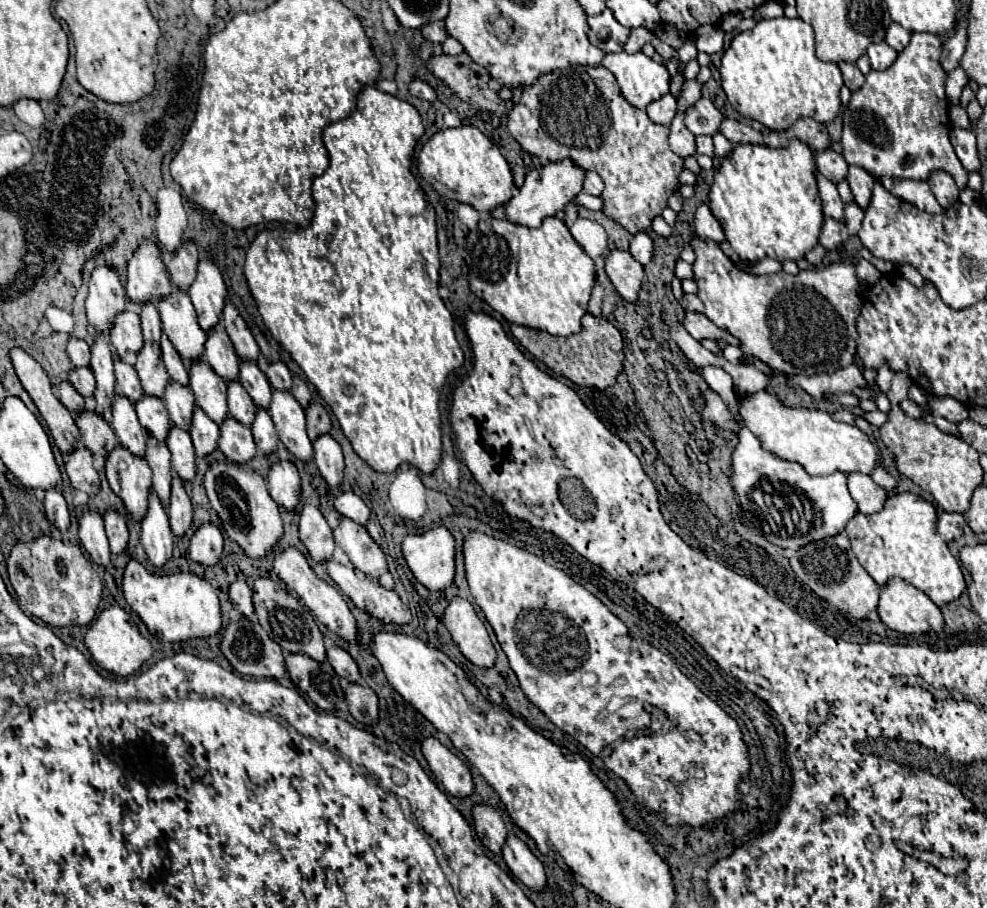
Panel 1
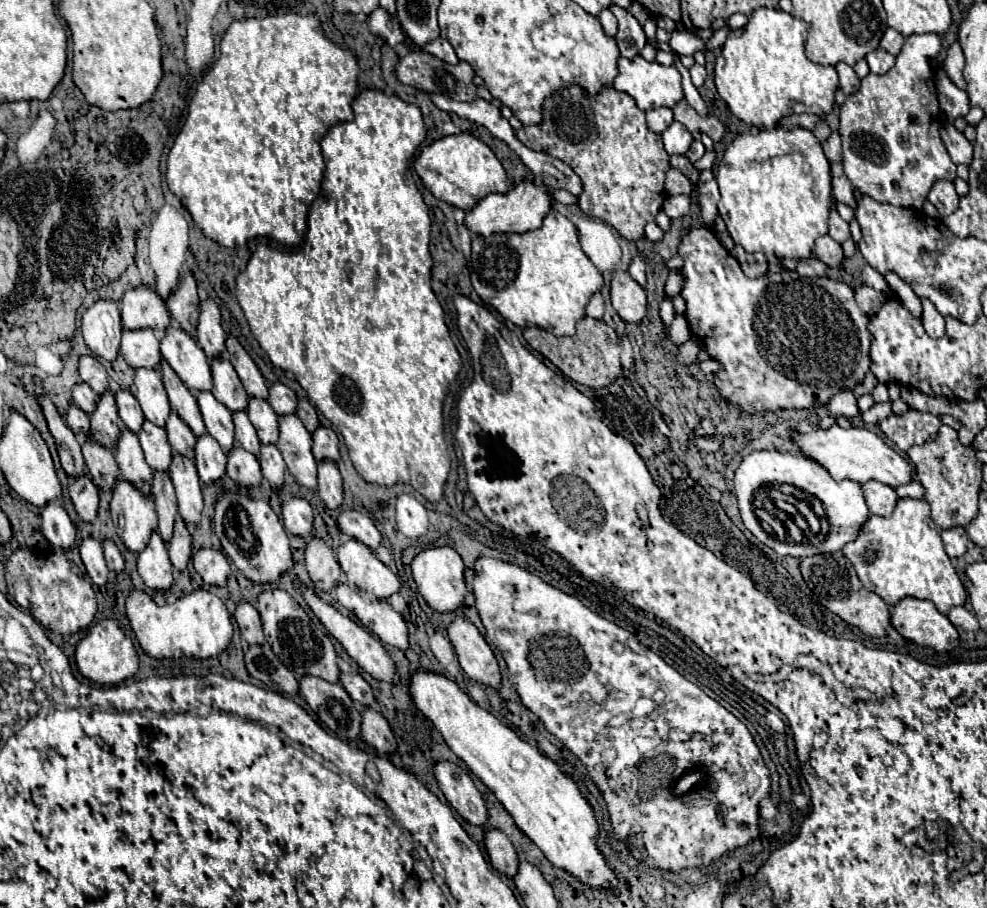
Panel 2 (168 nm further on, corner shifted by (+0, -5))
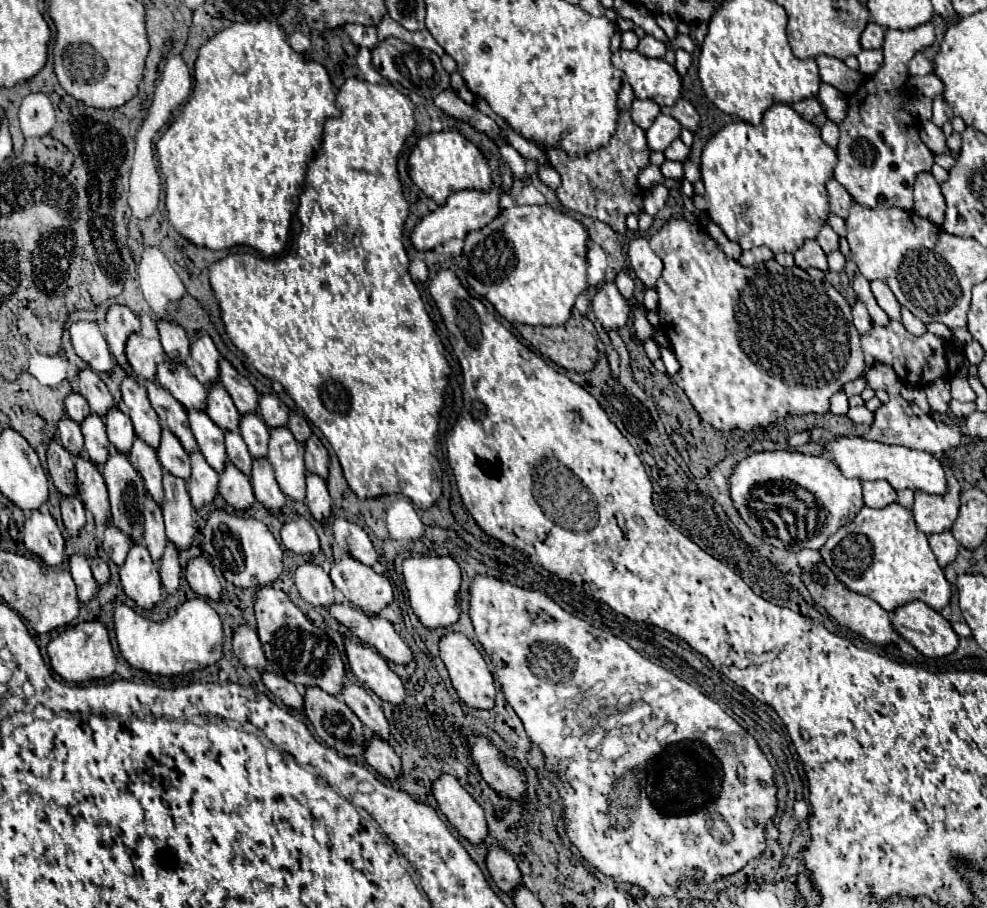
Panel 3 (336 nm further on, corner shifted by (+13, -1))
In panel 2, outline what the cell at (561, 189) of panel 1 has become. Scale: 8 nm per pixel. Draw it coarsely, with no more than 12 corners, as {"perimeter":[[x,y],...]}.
{"perimeter":[[545,186],[487,194],[463,224],[473,236],[529,232],[551,210]]}

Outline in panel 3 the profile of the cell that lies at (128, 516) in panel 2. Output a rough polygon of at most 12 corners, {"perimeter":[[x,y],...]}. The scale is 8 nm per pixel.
{"perimeter":[[116,524],[104,528],[106,554],[122,566],[132,540]]}

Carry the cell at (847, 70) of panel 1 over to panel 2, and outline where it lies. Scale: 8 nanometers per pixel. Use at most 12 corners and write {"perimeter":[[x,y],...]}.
{"perimeter":[[837,62],[839,88],[845,96],[859,90],[861,80],[849,64]]}

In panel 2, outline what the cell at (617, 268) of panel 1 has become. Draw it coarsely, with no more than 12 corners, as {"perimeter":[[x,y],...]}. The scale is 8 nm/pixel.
{"perimeter":[[629,276],[611,278],[611,304],[627,324],[645,316],[645,290]]}

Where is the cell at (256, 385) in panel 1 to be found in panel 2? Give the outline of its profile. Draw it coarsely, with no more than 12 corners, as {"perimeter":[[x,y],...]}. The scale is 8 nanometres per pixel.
{"perimeter":[[251,398],[247,416],[261,444],[279,440],[279,416],[267,400]]}

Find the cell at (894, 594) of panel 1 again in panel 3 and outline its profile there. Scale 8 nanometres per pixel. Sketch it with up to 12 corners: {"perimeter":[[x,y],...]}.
{"perimeter":[[920,600],[890,614],[894,630],[924,656],[958,646],[950,622]]}

